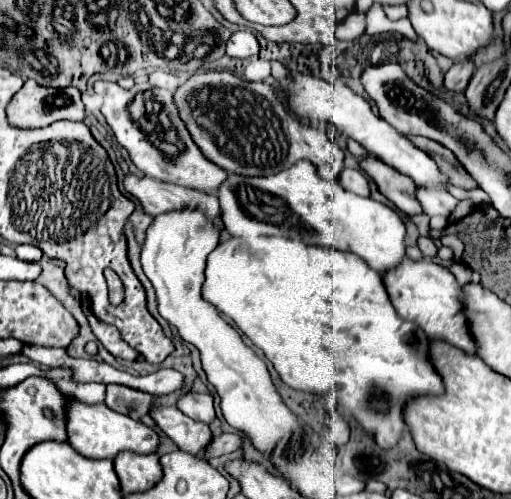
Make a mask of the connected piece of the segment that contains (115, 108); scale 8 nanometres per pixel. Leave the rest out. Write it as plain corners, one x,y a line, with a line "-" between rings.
96,82
94,90
96,90
96,94
102,96
102,114
104,114
106,122
108,122
108,126
112,128
118,144
128,150
130,160
136,164
136,168
140,172
144,172
146,176
160,178
164,182
172,182
172,184
178,184
178,186
194,188
194,190
200,190
200,192
216,192
218,190
220,182
224,182
224,178
228,174
224,170
220,170
220,166
212,164
200,152
200,148
194,144
194,140
192,140
186,124
178,116
178,108
174,104
172,92
158,90
158,94
156,94
158,98
156,100
162,104
162,110
160,110
160,118
162,118
160,120
160,132
152,134
152,140
148,140
148,136
130,118
128,104
134,100
134,96
138,92
144,92
144,90
152,90
154,92
152,86
136,84
134,88
124,90
118,84
114,84
114,82

